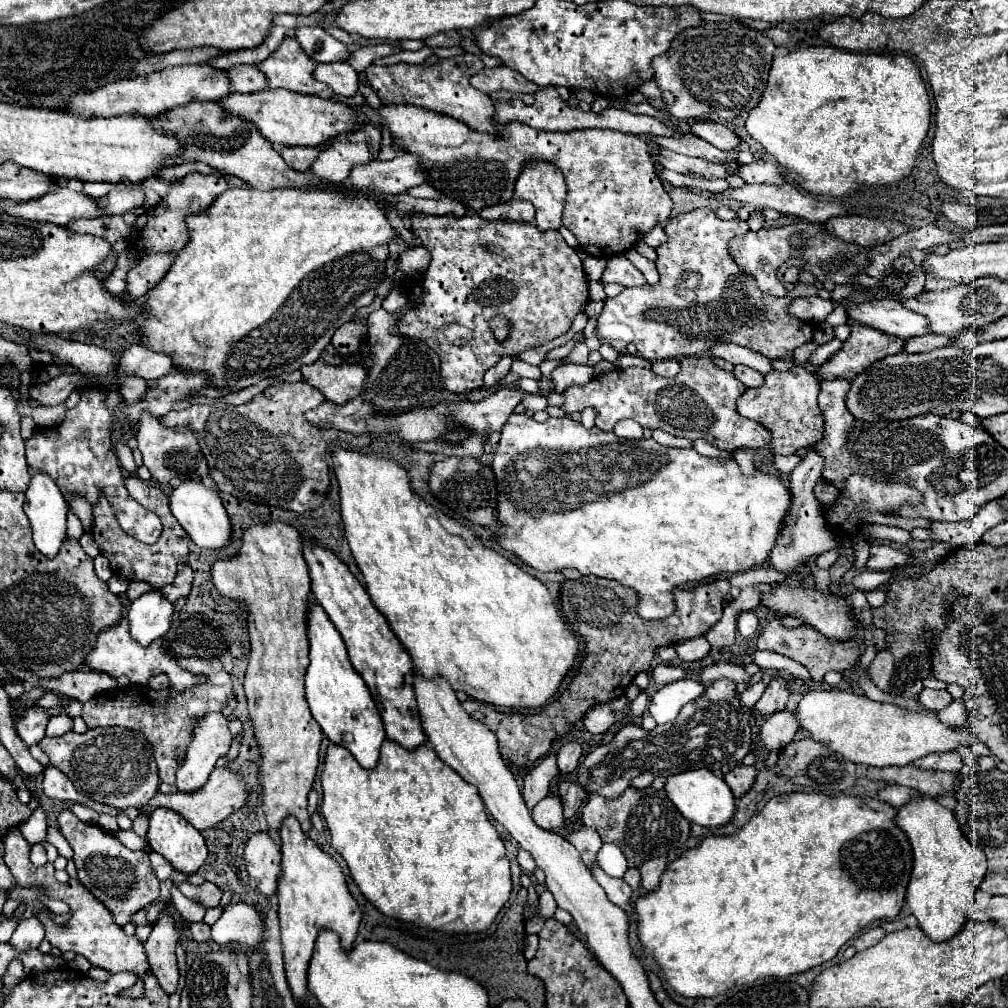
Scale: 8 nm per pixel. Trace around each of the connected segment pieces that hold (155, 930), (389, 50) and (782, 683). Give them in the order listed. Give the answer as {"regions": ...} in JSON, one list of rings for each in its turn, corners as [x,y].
{"regions":[[[[162,913],[152,925],[152,933],[144,943],[150,969],[168,993],[176,991],[176,983],[180,977],[176,967],[176,945],[180,941],[180,935],[182,931],[174,915]]],[[[380,43],[380,45],[370,45],[370,47],[360,47],[360,49],[354,49],[348,63],[360,73],[364,71],[366,67],[372,65],[372,61],[380,59],[380,57],[388,57],[388,55],[394,55],[402,51],[402,47],[398,45],[386,45],[386,43]]],[[[776,677],[776,679],[766,687],[766,691],[764,691],[764,695],[758,699],[758,703],[752,707],[752,713],[754,713],[756,721],[762,723],[762,721],[768,719],[770,715],[786,709],[788,695],[790,695],[790,689],[788,689],[786,679]]]]}

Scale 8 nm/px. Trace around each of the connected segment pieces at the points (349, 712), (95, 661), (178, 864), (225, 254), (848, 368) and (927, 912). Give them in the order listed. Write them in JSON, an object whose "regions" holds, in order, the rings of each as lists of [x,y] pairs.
{"regions":[[[[316,601],[308,603],[306,629],[310,641],[310,665],[306,669],[306,699],[312,717],[318,721],[318,725],[332,743],[346,747],[364,769],[372,769],[378,763],[380,745],[386,737],[376,703],[372,701],[366,683],[352,667],[338,629],[332,625],[328,615]]],[[[122,617],[118,623],[110,625],[108,629],[104,629],[104,633],[100,633],[100,641],[96,643],[96,649],[94,649],[92,657],[88,657],[86,665],[90,669],[94,669],[94,671],[104,671],[104,673],[108,673],[112,677],[126,675],[134,685],[144,685],[150,675],[158,675],[158,673],[164,671],[170,677],[172,687],[176,687],[178,691],[204,681],[202,677],[196,677],[196,675],[180,669],[180,665],[168,653],[168,647],[166,647],[166,643],[162,639],[154,641],[154,645],[148,645],[148,647],[142,647],[136,641],[132,641],[128,637],[128,619],[126,617]]],[[[158,807],[152,811],[146,839],[152,851],[166,857],[174,865],[174,869],[182,873],[196,873],[204,865],[208,855],[202,833],[196,827],[192,827],[184,817],[180,817],[180,813],[174,813],[172,809],[166,809],[166,807]]],[[[326,181],[310,187],[282,187],[282,189],[268,189],[268,191],[240,187],[240,189],[224,191],[212,203],[208,213],[186,217],[190,229],[190,243],[178,253],[168,275],[156,285],[156,289],[148,291],[148,315],[138,333],[138,339],[154,351],[174,355],[174,363],[180,369],[208,373],[214,379],[212,385],[204,387],[202,391],[208,397],[218,397],[220,391],[240,391],[244,387],[260,383],[262,379],[276,377],[282,373],[292,373],[302,365],[314,363],[322,353],[322,349],[330,343],[334,331],[344,323],[352,321],[358,309],[368,307],[376,297],[378,285],[388,279],[386,271],[382,271],[388,261],[388,243],[396,241],[400,233],[394,231],[392,225],[388,225],[388,211],[392,211],[394,207],[390,207],[380,195],[382,193],[372,189],[352,189],[348,185],[336,185]]],[[[848,317],[848,325],[852,329],[850,337],[844,341],[844,347],[834,357],[830,357],[822,367],[818,367],[820,379],[852,381],[870,363],[904,351],[906,339],[892,337],[868,325],[860,325],[850,317]]],[[[912,797],[898,809],[894,823],[908,837],[914,857],[906,903],[918,919],[920,929],[932,941],[946,941],[956,935],[972,913],[974,893],[986,875],[986,855],[966,839],[958,827],[956,815],[932,797]]]]}

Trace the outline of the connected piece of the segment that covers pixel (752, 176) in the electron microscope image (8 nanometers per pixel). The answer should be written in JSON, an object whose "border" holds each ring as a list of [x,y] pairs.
{"border":[[[756,159],[748,165],[738,167],[734,171],[738,177],[742,177],[746,183],[768,183],[768,185],[784,185],[784,177],[774,161],[768,159]]]}

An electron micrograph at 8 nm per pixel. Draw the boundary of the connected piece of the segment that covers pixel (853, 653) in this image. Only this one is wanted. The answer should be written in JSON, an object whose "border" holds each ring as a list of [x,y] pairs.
{"border":[[[772,619],[766,625],[764,633],[756,639],[756,647],[786,655],[786,657],[802,663],[810,671],[814,681],[822,681],[828,671],[846,671],[846,669],[850,669],[858,661],[858,657],[864,653],[864,639],[862,639],[862,635],[858,635],[852,641],[838,643],[838,641],[826,639],[824,635],[816,633],[816,629],[812,629],[812,627],[802,625],[802,627],[796,627],[796,629],[784,629],[780,619]]]}

